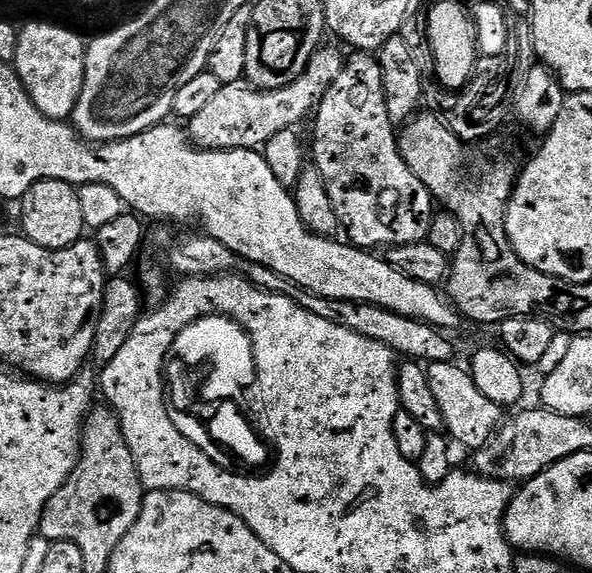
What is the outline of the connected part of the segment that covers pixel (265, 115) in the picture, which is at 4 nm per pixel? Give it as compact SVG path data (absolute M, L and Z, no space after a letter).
M322 45L311 56L303 76L283 88L258 90L242 80L227 82L219 93L194 118L188 119L187 133L194 146L206 150L257 150L264 148L271 136L300 127L305 117L321 105L323 96L335 84L343 65L343 57L333 46Z

